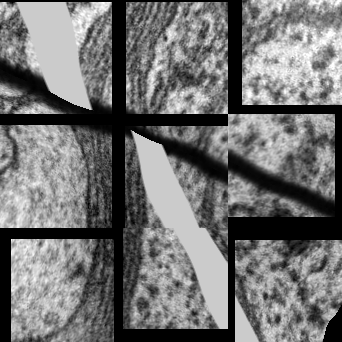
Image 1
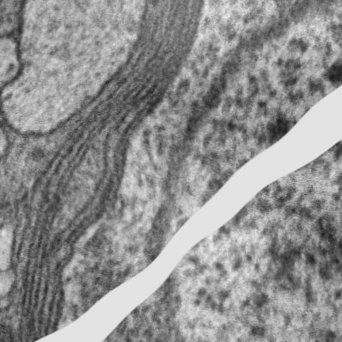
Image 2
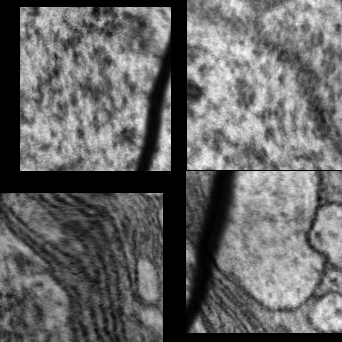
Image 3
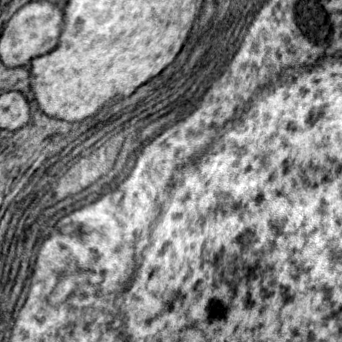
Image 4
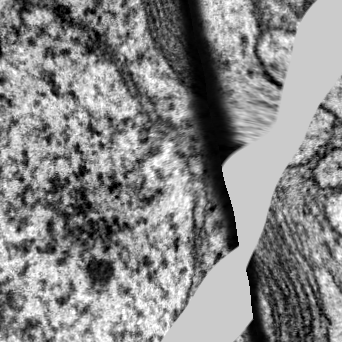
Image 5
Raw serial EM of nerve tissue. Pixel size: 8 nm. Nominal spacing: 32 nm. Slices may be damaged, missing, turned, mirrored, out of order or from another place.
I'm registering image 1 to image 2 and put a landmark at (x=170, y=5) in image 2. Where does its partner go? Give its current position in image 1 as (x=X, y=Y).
(x=104, y=304)

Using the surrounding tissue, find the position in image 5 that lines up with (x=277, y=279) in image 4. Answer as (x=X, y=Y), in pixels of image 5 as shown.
(x=38, y=235)

